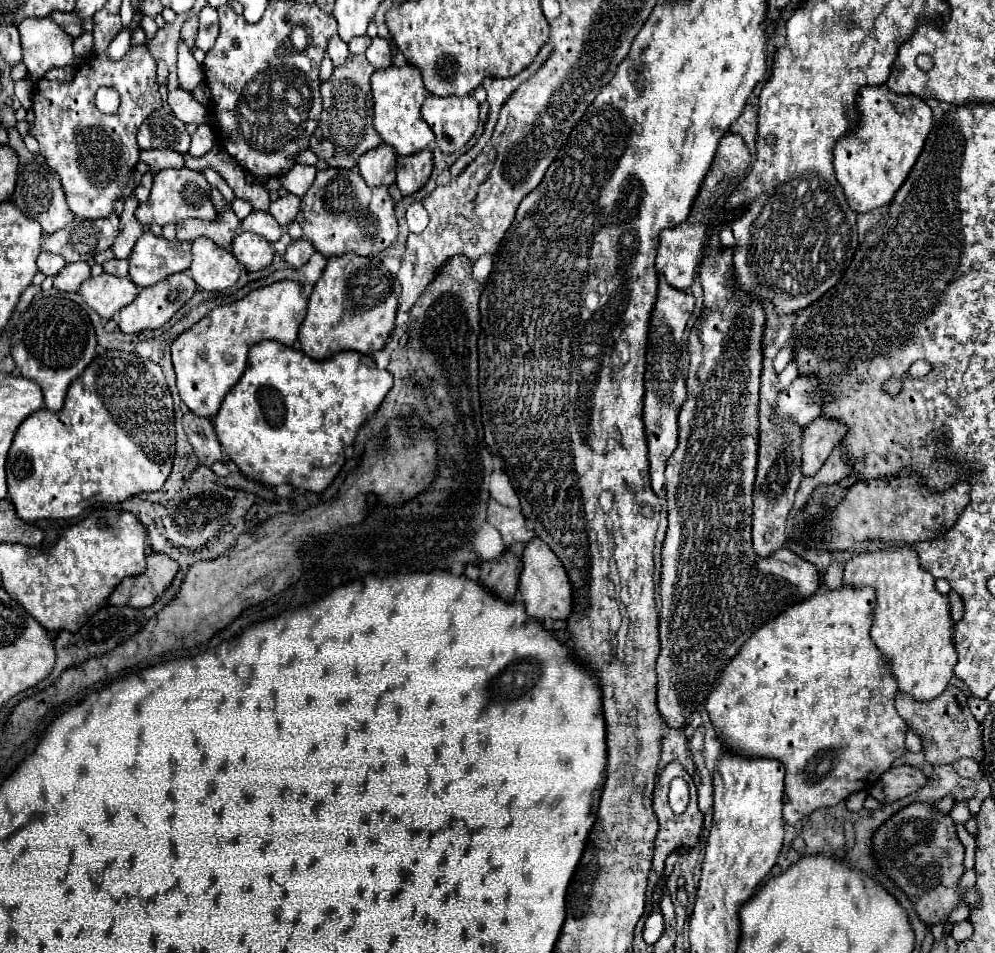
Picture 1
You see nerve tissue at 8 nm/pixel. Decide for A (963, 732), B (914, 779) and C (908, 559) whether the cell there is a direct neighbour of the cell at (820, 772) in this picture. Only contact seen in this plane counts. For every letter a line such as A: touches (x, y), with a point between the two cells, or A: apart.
A: touches (897, 711)
B: touches (883, 772)
C: touches (870, 631)

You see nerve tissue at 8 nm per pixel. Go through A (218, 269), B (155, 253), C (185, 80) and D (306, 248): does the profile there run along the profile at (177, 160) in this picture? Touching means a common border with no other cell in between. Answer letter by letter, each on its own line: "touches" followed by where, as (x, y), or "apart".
A: apart
B: apart
C: apart
D: apart

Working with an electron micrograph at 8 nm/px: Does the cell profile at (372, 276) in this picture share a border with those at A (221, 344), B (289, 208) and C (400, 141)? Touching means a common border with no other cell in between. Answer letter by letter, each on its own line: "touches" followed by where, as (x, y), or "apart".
A: touches (303, 319)
B: apart
C: apart

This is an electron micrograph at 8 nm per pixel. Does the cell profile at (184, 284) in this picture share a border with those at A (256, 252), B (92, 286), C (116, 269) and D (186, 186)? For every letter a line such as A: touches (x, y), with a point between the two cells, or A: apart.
A: apart
B: touches (129, 303)
C: apart
D: apart

